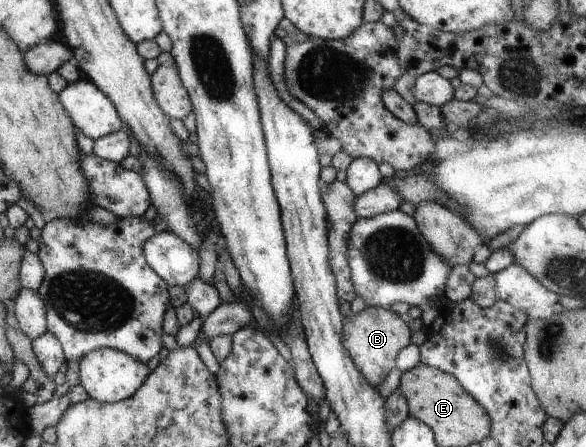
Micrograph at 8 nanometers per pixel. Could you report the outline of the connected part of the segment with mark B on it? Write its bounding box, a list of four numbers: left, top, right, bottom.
[344,306,412,388]

